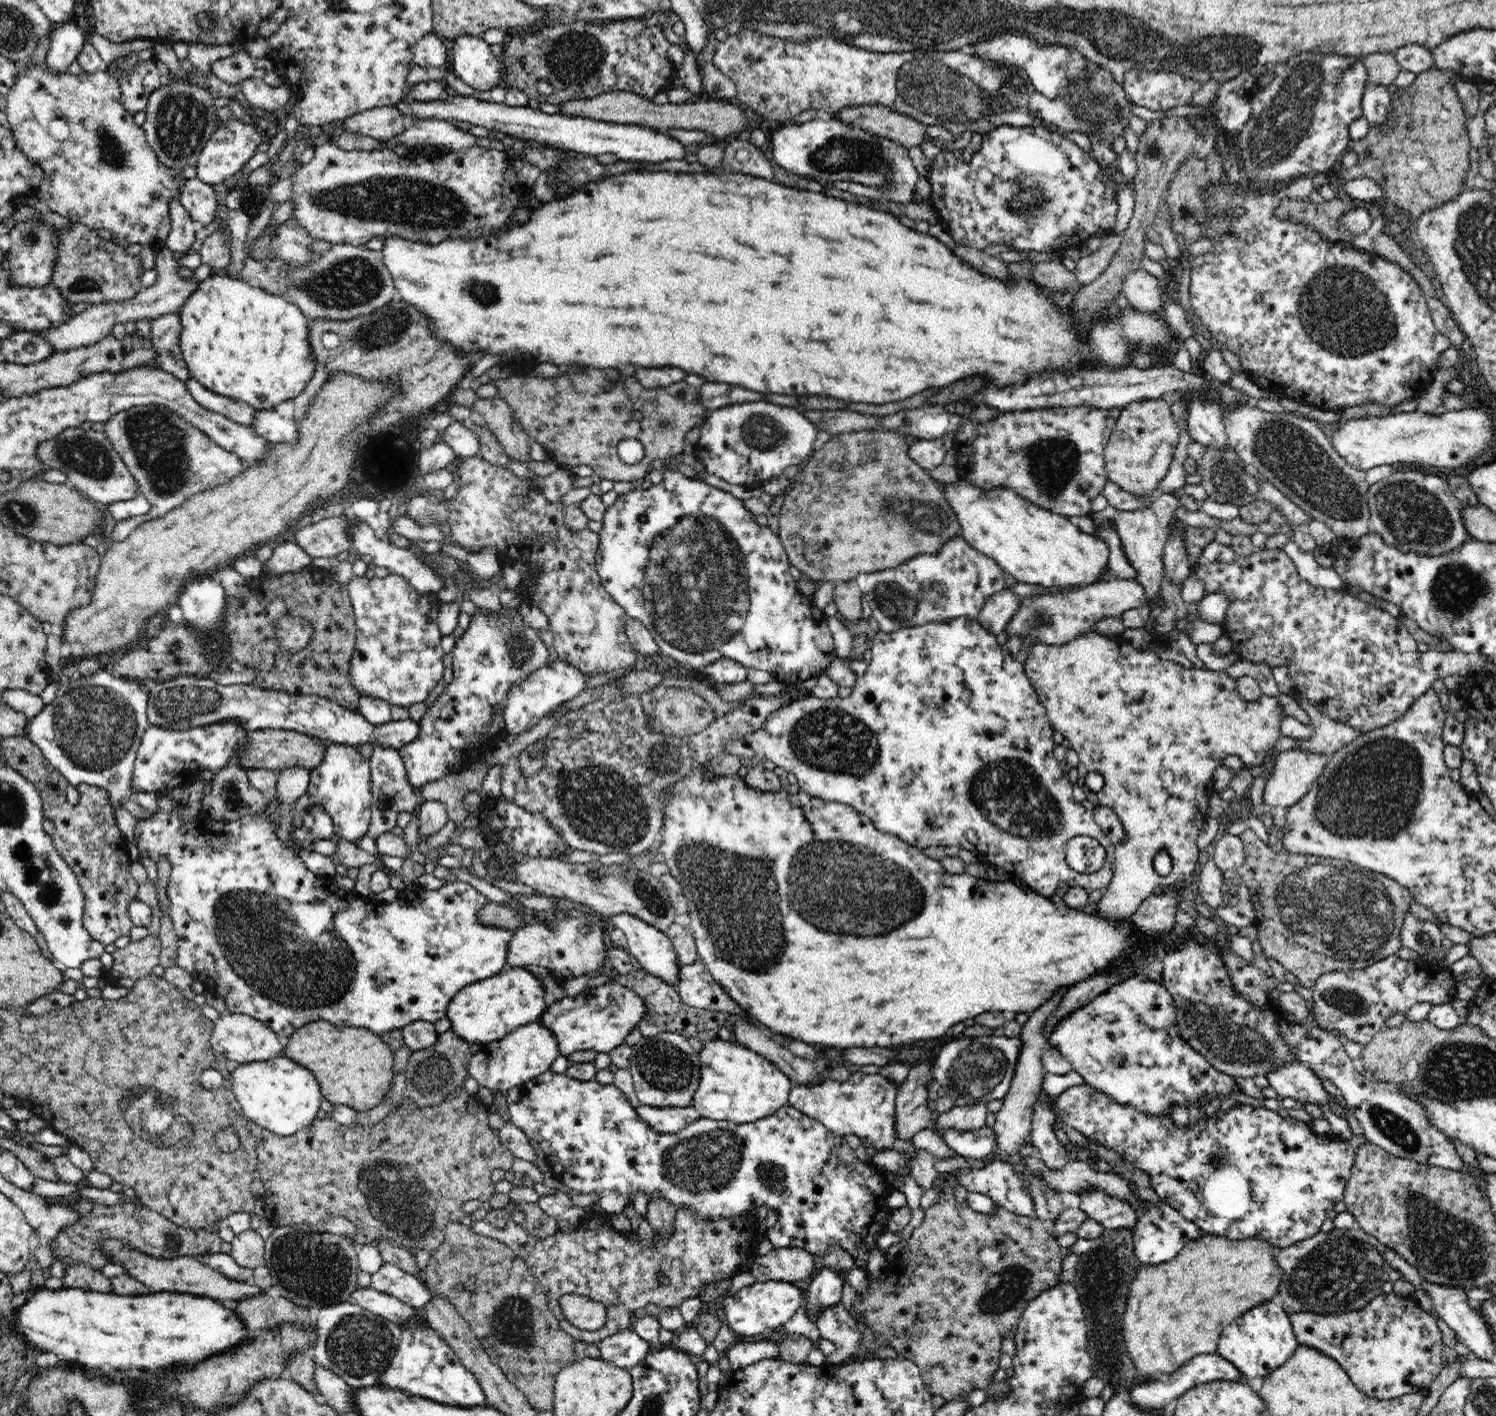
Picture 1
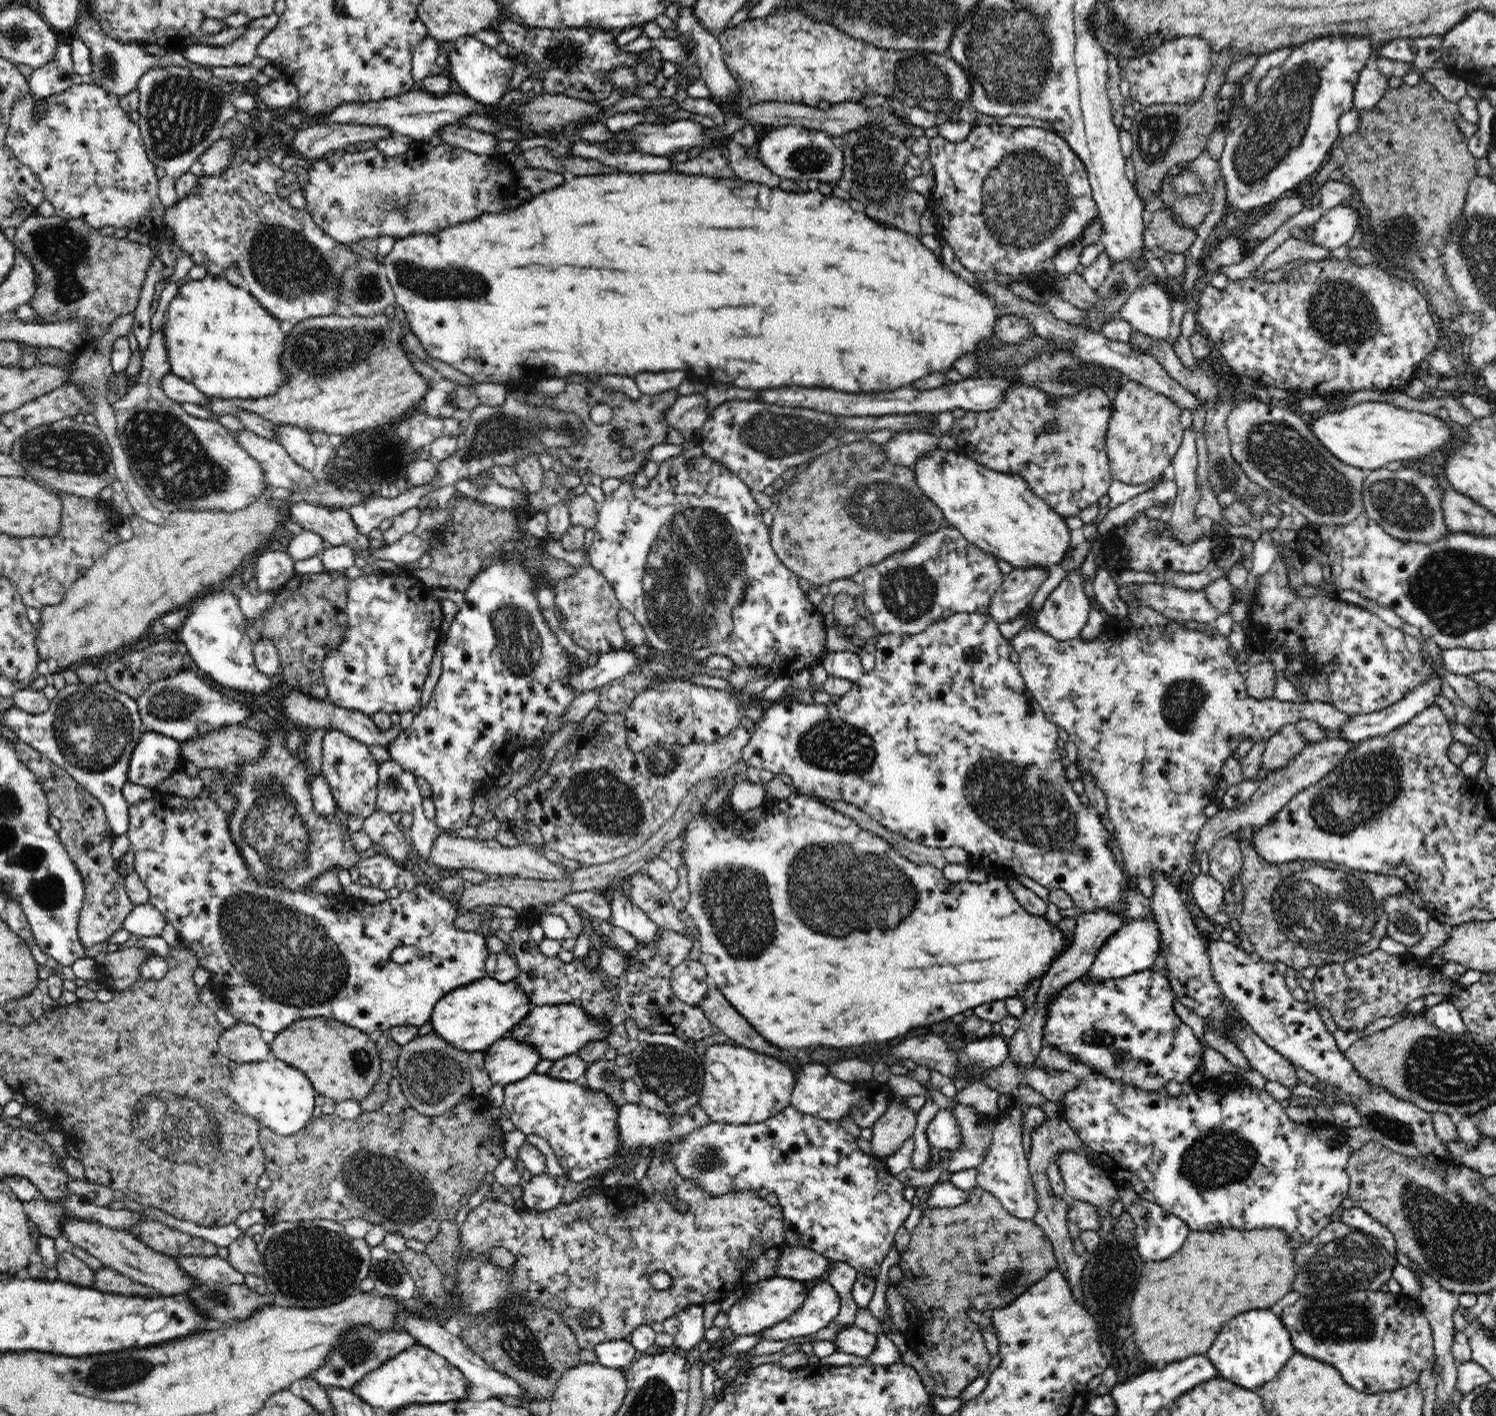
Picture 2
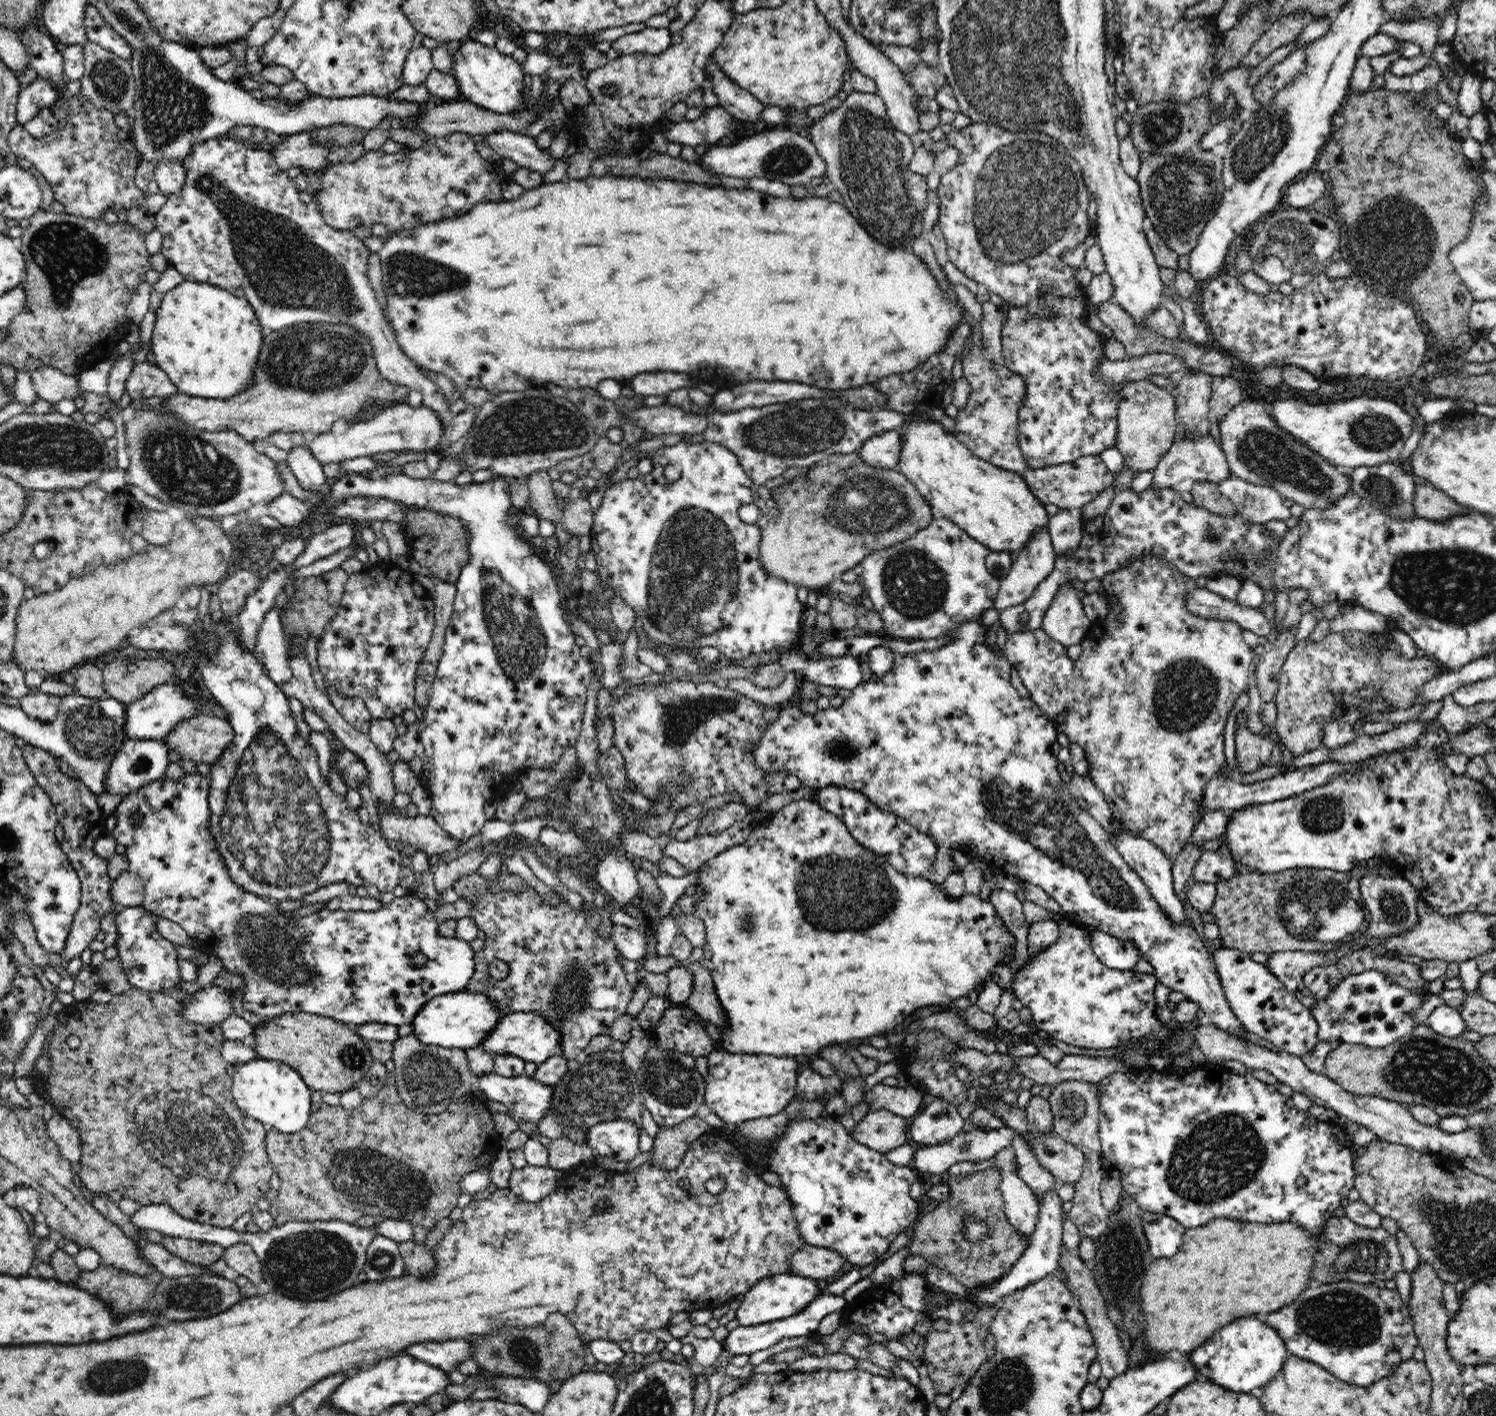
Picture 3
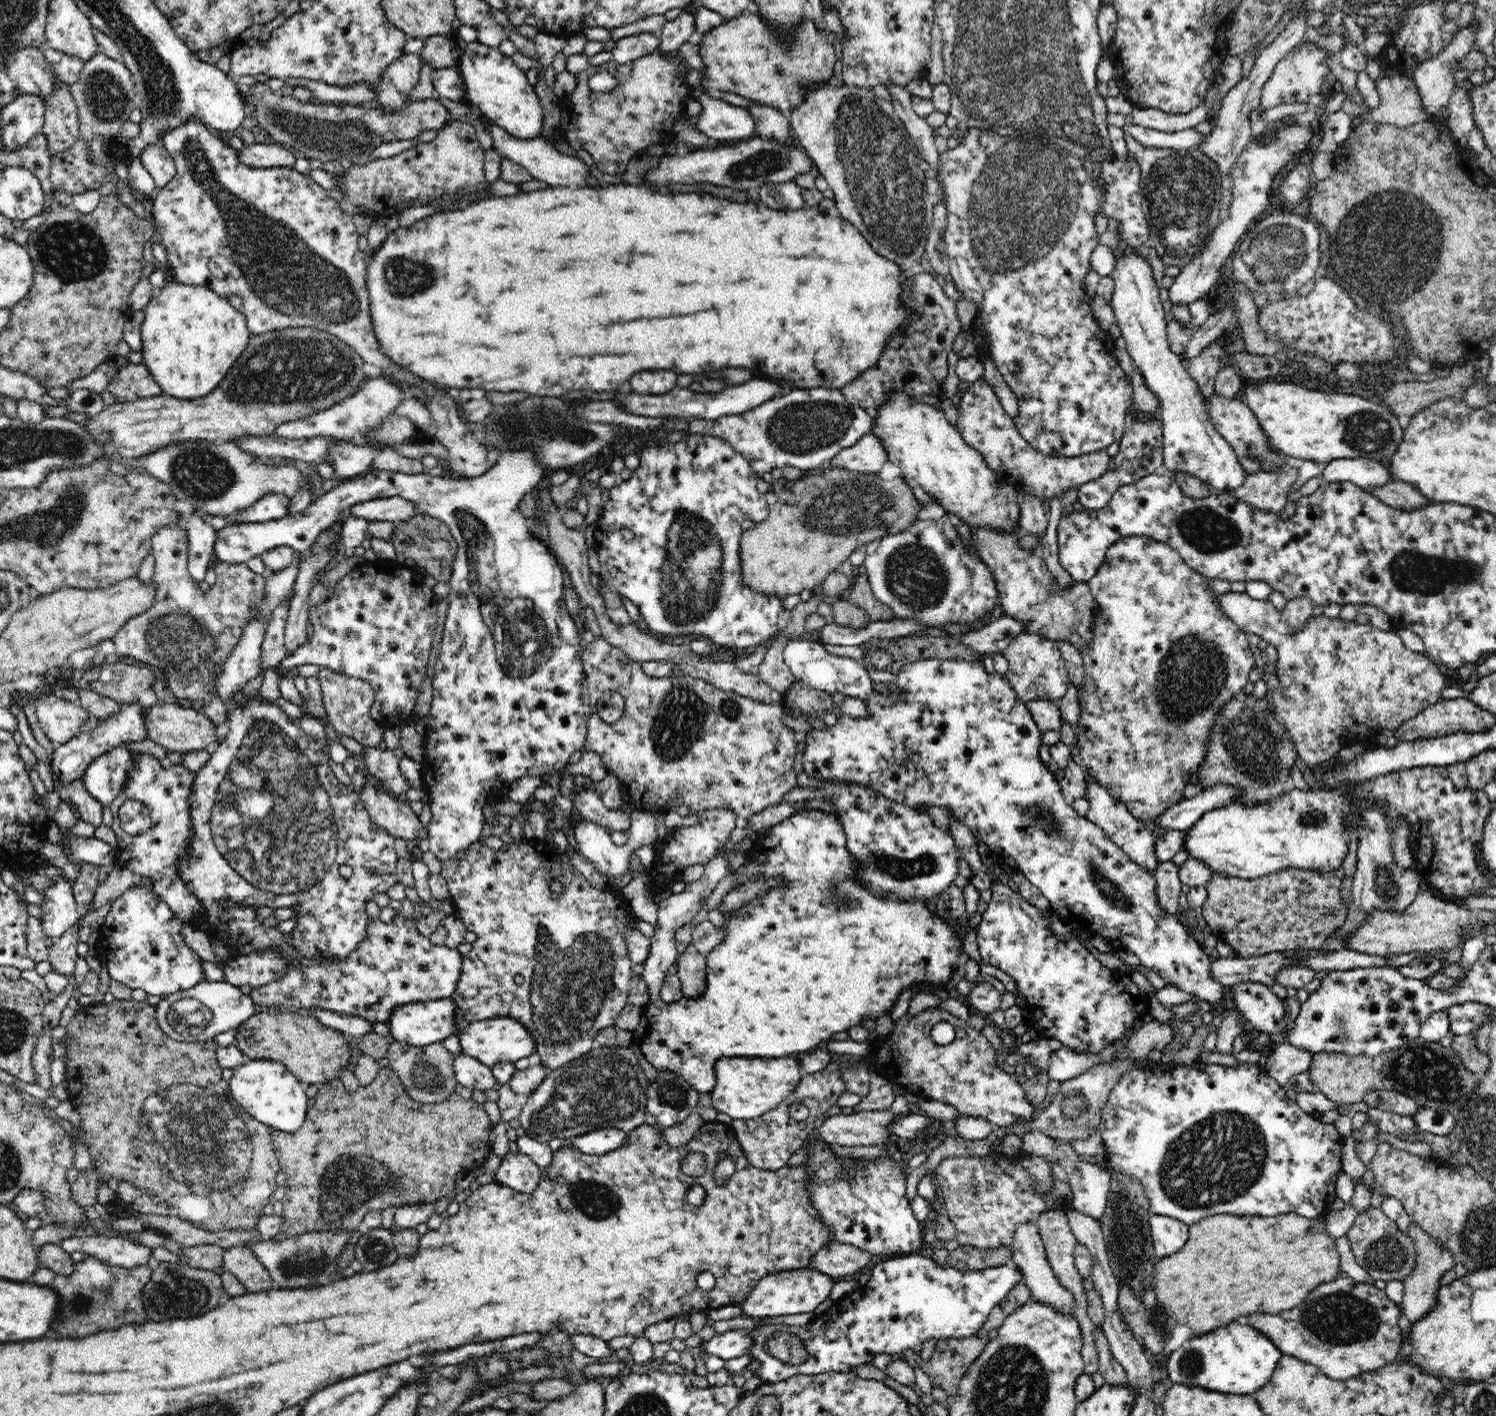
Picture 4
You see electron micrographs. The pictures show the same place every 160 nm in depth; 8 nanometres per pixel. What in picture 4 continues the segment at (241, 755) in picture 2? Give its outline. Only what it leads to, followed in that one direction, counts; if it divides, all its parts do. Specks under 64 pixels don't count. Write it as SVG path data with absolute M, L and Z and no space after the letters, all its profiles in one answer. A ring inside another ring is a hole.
M175 703L152 704L145 708L145 724L148 739L168 751L185 753L202 749L212 750L218 744L216 724L200 712Z

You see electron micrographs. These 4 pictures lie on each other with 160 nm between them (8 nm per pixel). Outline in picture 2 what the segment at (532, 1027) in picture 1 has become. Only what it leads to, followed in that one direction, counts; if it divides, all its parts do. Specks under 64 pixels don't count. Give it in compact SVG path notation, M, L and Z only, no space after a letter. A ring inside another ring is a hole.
M511 1033L491 1044L483 1054L485 1071L492 1083L502 1088L535 1073L535 1066L541 1060L533 1046L514 1040Z

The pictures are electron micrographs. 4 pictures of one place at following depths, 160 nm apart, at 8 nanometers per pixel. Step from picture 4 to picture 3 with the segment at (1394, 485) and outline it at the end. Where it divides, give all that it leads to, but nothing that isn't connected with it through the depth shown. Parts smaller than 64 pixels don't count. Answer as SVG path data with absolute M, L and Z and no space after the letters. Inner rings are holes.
M1418 484L1415 486L1412 504L1414 505L1415 516L1427 518L1432 521L1445 521L1454 515L1463 515L1466 512L1464 506L1456 504L1452 498L1446 498L1440 490Z

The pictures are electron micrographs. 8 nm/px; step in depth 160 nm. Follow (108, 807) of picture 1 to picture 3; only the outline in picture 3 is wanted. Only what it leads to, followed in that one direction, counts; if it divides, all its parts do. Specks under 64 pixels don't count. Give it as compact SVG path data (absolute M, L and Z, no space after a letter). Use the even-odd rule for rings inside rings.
M26 745L21 749L30 772L54 803L58 822L63 826L64 831L63 840L60 842L62 850L70 859L70 864L74 871L78 873L81 882L81 903L71 924L70 932L67 934L65 947L59 954L64 963L67 963L72 958L80 956L80 953L86 950L90 942L94 940L94 937L100 931L102 916L109 912L117 915L123 909L121 905L116 907L116 902L111 899L110 887L113 880L108 875L107 859L94 854L93 851L94 841L106 836L108 815L105 815L98 807L97 795L79 778L68 777L60 771L56 757L53 757L46 750L31 745Z

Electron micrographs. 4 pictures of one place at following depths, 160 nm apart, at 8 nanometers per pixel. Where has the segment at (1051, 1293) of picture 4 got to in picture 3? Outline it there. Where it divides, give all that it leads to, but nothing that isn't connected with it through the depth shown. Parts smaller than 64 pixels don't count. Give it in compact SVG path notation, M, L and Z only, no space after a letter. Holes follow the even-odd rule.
M1009 1146L994 1156L994 1168L1000 1169L1000 1192L1010 1224L1030 1238L1039 1220L1040 1201L1032 1189L1015 1173L1017 1160Z

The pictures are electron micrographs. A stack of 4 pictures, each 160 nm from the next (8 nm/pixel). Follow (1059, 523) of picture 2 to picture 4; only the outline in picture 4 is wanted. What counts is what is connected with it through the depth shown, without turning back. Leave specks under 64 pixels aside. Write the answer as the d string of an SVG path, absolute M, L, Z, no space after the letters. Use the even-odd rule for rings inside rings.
M892 392L887 401L877 410L873 418L871 433L880 438L886 449L887 460L901 468L901 476L914 478L934 500L941 504L947 513L969 527L994 527L998 531L1008 531L1019 526L1020 499L1022 492L1014 484L999 477L984 460L982 454L970 446L950 424L941 409L916 401L902 392Z

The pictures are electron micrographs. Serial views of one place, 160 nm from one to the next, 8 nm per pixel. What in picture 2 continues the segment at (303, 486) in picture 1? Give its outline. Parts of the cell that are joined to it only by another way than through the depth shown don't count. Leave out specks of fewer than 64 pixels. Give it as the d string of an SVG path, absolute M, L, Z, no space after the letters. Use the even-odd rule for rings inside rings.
M267 483L266 486L264 486L264 492L262 492L250 506L244 506L244 508L234 510L234 512L222 512L221 510L178 510L169 513L169 515L166 516L166 522L160 526L148 522L142 517L131 517L132 538L128 541L114 544L106 554L102 555L94 563L94 566L91 566L86 571L86 574L83 574L78 580L72 583L70 590L66 592L64 600L62 600L60 604L56 604L56 606L44 606L44 608L40 610L40 624L38 624L38 628L36 628L38 636L36 636L35 642L38 655L40 655L40 661L48 661L52 658L52 660L56 660L58 663L58 670L62 671L66 670L71 664L78 662L78 660L86 661L88 658L99 657L106 654L106 652L117 651L123 644L140 638L141 634L144 634L156 620L159 620L161 617L165 619L167 619L168 616L171 617L171 610L173 608L176 609L186 604L186 602L191 602L201 594L224 587L226 581L243 566L244 556L251 555L251 553L256 550L256 547L261 548L262 544L267 541L267 537L275 530L280 531L282 523L286 521L287 508L290 506L290 503L268 505L268 502L271 500L270 490L269 483Z

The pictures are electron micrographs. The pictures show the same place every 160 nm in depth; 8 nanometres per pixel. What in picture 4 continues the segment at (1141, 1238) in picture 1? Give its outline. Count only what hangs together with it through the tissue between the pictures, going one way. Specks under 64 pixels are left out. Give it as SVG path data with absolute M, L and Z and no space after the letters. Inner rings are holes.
M1153 1214L1149 1219L1154 1250L1158 1256L1176 1254L1188 1240L1189 1225L1174 1218Z

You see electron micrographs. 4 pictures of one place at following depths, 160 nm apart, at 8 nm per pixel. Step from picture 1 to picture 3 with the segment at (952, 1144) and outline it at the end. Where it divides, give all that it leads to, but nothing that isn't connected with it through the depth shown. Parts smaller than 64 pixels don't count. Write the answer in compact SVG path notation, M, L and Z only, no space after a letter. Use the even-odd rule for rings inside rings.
M932 1098L924 1112L909 1119L908 1135L916 1143L926 1146L943 1144L962 1132L964 1118L958 1107L941 1099Z

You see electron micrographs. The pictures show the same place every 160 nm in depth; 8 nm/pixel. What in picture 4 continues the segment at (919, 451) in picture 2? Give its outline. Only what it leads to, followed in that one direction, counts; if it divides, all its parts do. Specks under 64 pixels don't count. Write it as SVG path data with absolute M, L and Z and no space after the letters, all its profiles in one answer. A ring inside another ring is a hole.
M872 433L865 434L853 447L842 449L835 457L825 462L820 469L831 467L862 474L877 473L887 461L886 449L879 440L880 438Z

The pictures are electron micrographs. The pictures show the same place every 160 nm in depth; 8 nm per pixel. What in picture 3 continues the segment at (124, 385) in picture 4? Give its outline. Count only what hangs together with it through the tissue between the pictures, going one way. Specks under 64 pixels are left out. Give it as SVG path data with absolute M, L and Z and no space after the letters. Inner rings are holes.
M148 361L134 364L125 390L132 399L150 398L151 396L167 397L178 394L178 389L169 376L156 365Z

